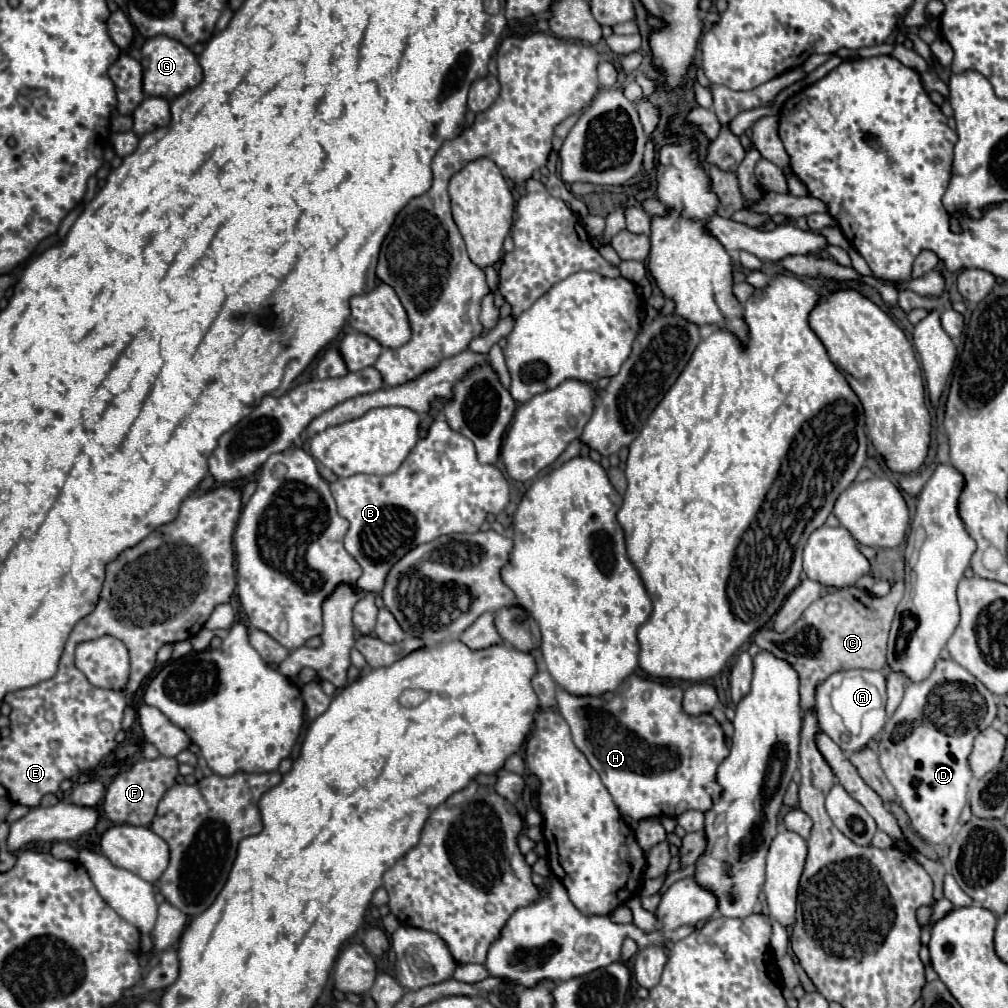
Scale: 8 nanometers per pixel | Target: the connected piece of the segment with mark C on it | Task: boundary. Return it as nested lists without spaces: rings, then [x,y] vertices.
[[[895,582],[887,596],[871,596],[863,588],[845,588],[829,592],[817,598],[799,622],[795,622],[787,632],[777,634],[771,628],[763,628],[755,634],[755,644],[771,652],[773,656],[787,660],[799,674],[799,696],[801,710],[809,712],[815,706],[815,688],[819,682],[835,672],[863,668],[863,670],[883,670],[885,666],[885,638],[887,626],[893,622],[895,606],[901,600],[903,582]]]

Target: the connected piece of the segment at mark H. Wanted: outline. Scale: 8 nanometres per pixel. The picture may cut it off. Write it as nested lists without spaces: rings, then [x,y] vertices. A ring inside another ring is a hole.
[[[633,674],[633,676],[629,676],[629,678],[625,678],[625,682],[617,688],[617,690],[613,690],[613,692],[607,692],[607,694],[603,694],[603,696],[571,696],[569,692],[565,692],[565,690],[557,690],[557,706],[559,706],[559,712],[561,712],[561,716],[565,718],[565,722],[569,724],[569,728],[571,728],[571,734],[573,734],[573,742],[575,742],[575,746],[585,754],[585,758],[589,760],[589,764],[599,772],[599,776],[601,776],[601,780],[603,780],[603,784],[605,784],[605,788],[609,790],[609,794],[613,796],[613,802],[615,802],[615,806],[621,810],[621,814],[625,814],[625,816],[631,816],[633,820],[645,820],[645,818],[651,818],[651,816],[671,816],[671,818],[677,818],[677,816],[681,816],[683,812],[687,812],[687,810],[701,810],[701,812],[705,812],[705,810],[709,810],[709,806],[713,804],[713,800],[711,800],[711,796],[707,794],[707,786],[713,786],[715,790],[717,790],[717,786],[715,786],[715,772],[717,772],[717,766],[729,756],[729,748],[727,748],[727,744],[725,744],[725,734],[723,734],[723,730],[721,730],[721,726],[719,726],[719,722],[711,716],[711,714],[701,714],[701,716],[689,716],[689,714],[685,714],[683,712],[683,708],[681,708],[681,700],[683,700],[683,690],[679,688],[679,686],[673,686],[673,684],[665,684],[665,682],[661,682],[661,680],[651,680],[651,678],[645,678],[645,676],[637,676],[637,674]]]

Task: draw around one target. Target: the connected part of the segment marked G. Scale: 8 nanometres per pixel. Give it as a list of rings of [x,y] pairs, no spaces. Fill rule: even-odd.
[[[155,36],[149,38],[141,48],[141,64],[143,64],[143,92],[147,96],[159,96],[165,100],[175,100],[179,94],[195,88],[203,80],[201,66],[195,58],[195,54],[183,46],[181,42],[169,38],[169,36]]]

